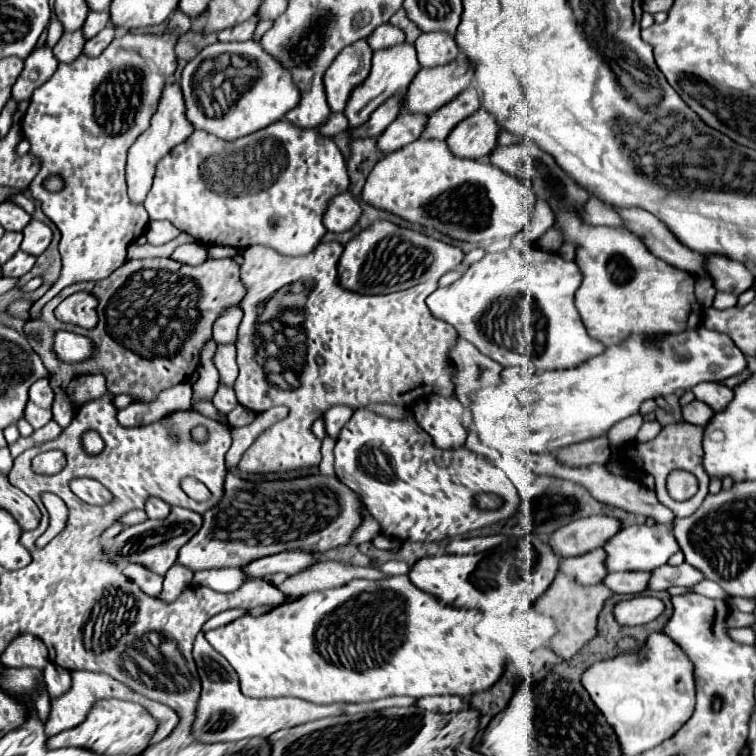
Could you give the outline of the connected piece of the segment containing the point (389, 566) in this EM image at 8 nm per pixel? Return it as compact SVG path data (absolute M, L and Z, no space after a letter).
M390 560L390 562L384 562L380 564L380 570L386 574L386 576L394 576L394 574L408 574L408 566L404 562L398 562L398 560Z

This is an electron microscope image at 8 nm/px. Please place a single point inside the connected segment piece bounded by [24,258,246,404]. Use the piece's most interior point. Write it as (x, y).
(154, 316)

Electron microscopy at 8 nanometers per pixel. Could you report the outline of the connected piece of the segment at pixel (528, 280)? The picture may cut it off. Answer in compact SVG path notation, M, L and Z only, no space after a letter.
M510 248L506 252L486 254L480 262L472 264L460 280L446 288L438 288L426 302L436 318L450 322L460 338L472 342L482 354L490 356L504 368L522 364L524 354L538 370L560 370L574 368L606 350L602 342L594 340L586 332L586 326L582 324L582 318L574 306L574 294L580 282L582 272L578 270L576 262L566 262L556 252L544 252L540 248Z

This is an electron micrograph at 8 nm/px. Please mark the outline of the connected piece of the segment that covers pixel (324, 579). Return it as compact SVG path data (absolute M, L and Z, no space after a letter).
M324 560L314 566L310 566L306 572L298 572L296 576L288 576L278 590L286 596L304 596L314 590L326 590L326 588L338 588L342 584L348 584L354 578L382 578L384 574L376 568L360 568L352 566L342 560Z

